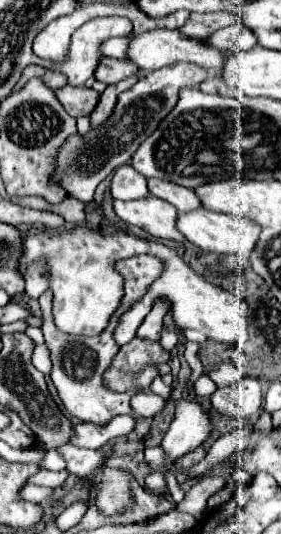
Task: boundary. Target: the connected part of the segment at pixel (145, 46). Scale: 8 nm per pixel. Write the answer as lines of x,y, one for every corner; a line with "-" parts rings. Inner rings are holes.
156,29
156,31
146,31
142,35
128,35
128,51
126,51
128,59
132,63
136,63
142,71
156,71
160,67
166,65
174,65
180,61
188,61
188,63
196,63
200,67
206,69
220,69
220,65
224,63
226,55
220,53
218,49
210,47
206,41
198,41
198,39
190,39
180,35
178,31
170,31
170,29

